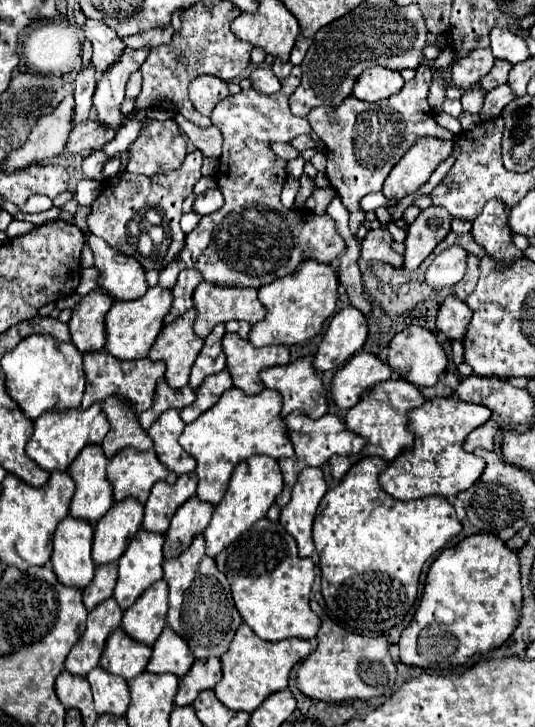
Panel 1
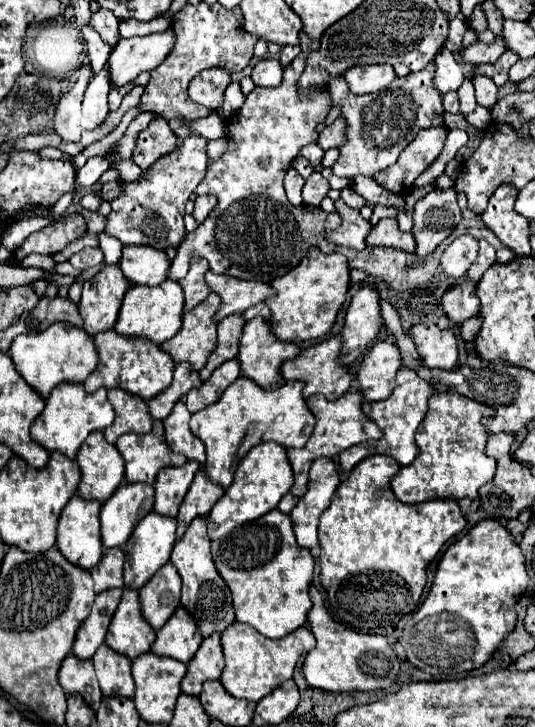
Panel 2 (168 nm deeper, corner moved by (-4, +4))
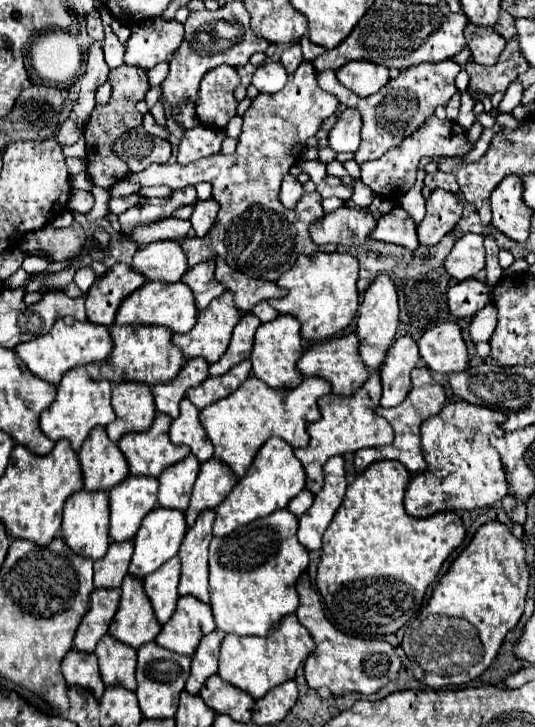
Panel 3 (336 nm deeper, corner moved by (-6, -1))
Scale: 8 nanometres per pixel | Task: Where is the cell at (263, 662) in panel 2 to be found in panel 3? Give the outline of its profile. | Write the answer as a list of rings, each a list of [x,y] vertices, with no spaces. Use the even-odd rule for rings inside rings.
[[[290,613],[282,619],[278,629],[270,629],[266,637],[240,637],[226,635],[220,647],[220,669],[218,675],[236,685],[238,689],[252,695],[252,699],[264,697],[272,687],[294,679],[296,669],[306,661],[306,657],[314,651],[314,639],[310,633],[298,623],[296,615]]]

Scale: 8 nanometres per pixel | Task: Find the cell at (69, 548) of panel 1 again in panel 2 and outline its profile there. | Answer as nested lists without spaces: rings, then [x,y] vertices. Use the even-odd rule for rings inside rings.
[[[72,496],[70,502],[64,506],[60,520],[58,520],[58,550],[62,556],[76,564],[78,568],[92,570],[96,562],[100,562],[100,556],[104,552],[100,542],[100,502],[96,500],[82,500],[78,496]]]

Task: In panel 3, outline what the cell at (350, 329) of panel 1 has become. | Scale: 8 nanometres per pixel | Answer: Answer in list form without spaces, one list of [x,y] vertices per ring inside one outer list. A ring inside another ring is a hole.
[[[378,275],[374,283],[368,287],[362,303],[360,303],[360,313],[358,313],[358,335],[360,335],[360,355],[366,367],[378,369],[394,343],[396,329],[398,329],[398,293],[396,285],[388,275]]]

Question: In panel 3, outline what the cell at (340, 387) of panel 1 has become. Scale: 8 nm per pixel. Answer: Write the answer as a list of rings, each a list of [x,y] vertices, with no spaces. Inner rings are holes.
[[[404,335],[394,341],[380,367],[382,407],[396,407],[406,399],[412,387],[410,371],[416,367],[418,359],[420,359],[418,345],[410,335]]]

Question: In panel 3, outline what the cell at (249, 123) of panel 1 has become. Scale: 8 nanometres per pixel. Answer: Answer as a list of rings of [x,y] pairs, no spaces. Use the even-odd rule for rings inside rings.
[[[302,61],[302,65],[288,75],[284,89],[274,95],[260,93],[252,101],[250,109],[244,113],[242,133],[232,155],[216,155],[190,165],[154,163],[140,173],[130,173],[126,179],[146,187],[166,185],[170,189],[182,189],[186,185],[208,181],[212,185],[212,199],[220,203],[220,215],[206,237],[182,241],[188,267],[222,255],[232,269],[256,279],[278,281],[278,277],[296,263],[300,253],[310,255],[320,251],[320,247],[310,239],[308,225],[324,215],[322,197],[318,193],[306,193],[294,209],[286,209],[278,201],[278,193],[282,177],[298,161],[306,139],[316,135],[320,123],[330,117],[336,107],[336,97],[318,87],[312,63]]]

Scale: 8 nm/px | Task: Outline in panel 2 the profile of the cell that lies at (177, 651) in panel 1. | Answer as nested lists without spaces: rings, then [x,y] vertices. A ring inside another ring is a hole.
[[[180,606],[172,618],[156,632],[156,642],[152,644],[152,652],[156,656],[168,656],[178,662],[188,664],[192,656],[198,652],[202,644],[200,630],[196,628],[190,614]]]

